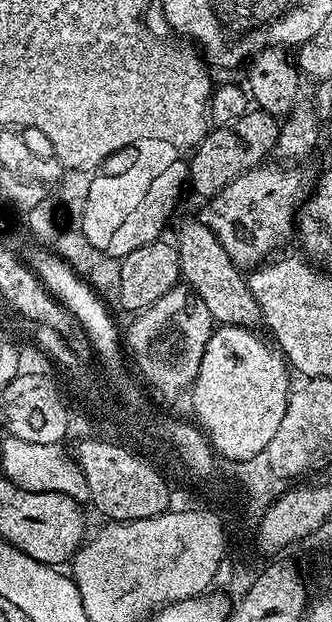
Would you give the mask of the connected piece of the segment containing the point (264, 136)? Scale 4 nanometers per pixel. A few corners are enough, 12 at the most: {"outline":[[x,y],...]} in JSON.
{"outline":[[252,107],[191,150],[191,192],[212,198],[275,150],[281,122]]}

